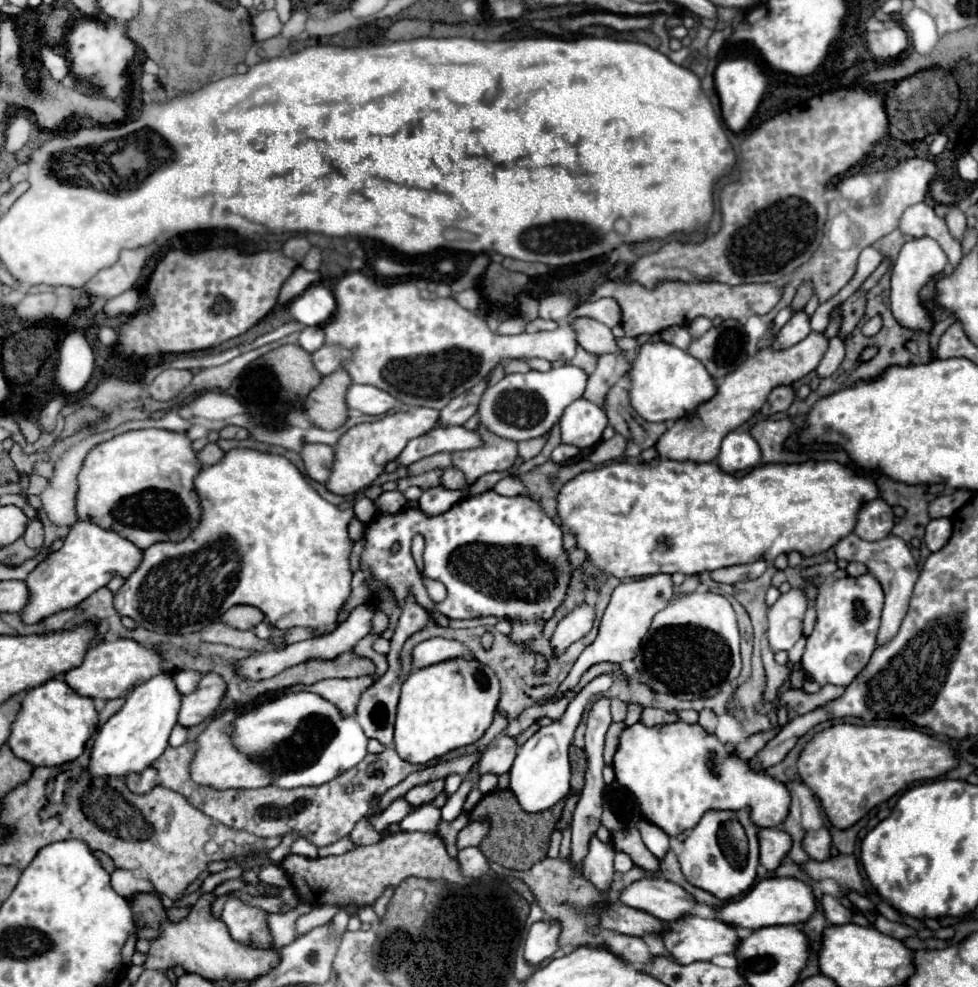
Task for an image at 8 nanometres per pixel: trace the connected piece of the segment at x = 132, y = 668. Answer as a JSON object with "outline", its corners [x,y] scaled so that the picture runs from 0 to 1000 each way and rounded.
{"outline":[[[122,646],[116,650],[101,650],[99,655],[91,657],[85,673],[71,679],[64,687],[83,705],[91,705],[95,709],[113,709],[130,705],[140,693],[165,681],[167,681],[167,663],[163,659],[150,657],[134,646]]]}

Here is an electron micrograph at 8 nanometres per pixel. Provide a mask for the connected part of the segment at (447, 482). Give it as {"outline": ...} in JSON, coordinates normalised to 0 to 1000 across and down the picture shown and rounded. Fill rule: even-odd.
{"outline":[[[457,474],[453,478],[453,486],[451,486],[451,492],[459,494],[459,496],[467,496],[475,490],[475,480],[469,476],[469,474]]]}

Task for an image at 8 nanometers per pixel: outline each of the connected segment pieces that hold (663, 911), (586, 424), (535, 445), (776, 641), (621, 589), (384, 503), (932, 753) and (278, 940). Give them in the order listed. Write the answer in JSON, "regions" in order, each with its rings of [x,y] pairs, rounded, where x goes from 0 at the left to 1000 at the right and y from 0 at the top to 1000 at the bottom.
{"regions":[[[[655,890],[635,904],[635,914],[674,932],[688,934],[711,920],[711,910],[680,890]]],[[[592,403],[578,413],[572,430],[576,450],[604,454],[615,446],[615,440],[623,428],[619,415],[612,409]]],[[[561,440],[529,450],[529,452],[531,452],[531,462],[533,462],[535,466],[543,466],[545,462],[549,462],[549,460],[555,456],[555,452],[557,452],[557,448],[559,448],[559,444],[561,444]]],[[[809,596],[786,616],[786,655],[790,661],[809,659],[821,644],[821,624],[825,620],[825,602],[821,596]]],[[[670,582],[670,584],[662,584],[655,588],[647,588],[647,590],[637,590],[627,598],[625,610],[617,622],[615,634],[612,634],[612,642],[608,646],[608,650],[604,655],[600,655],[594,665],[590,667],[590,671],[586,673],[582,685],[578,687],[578,691],[572,695],[570,703],[576,703],[578,699],[584,699],[594,683],[610,673],[610,671],[639,671],[639,669],[647,669],[657,644],[664,638],[664,632],[668,628],[668,624],[688,606],[688,588],[684,582]]],[[[406,496],[404,498],[392,498],[388,503],[388,507],[383,509],[383,513],[385,513],[385,519],[400,519],[400,521],[404,521],[404,519],[408,519],[414,513],[414,505]]],[[[856,734],[846,740],[835,742],[821,758],[815,770],[815,780],[825,798],[837,809],[848,833],[858,839],[870,839],[878,833],[889,821],[897,815],[907,813],[917,802],[942,790],[956,790],[979,776],[976,764],[968,752],[956,750],[954,746],[940,742],[936,738],[913,738],[913,736],[872,736],[872,734]]],[[[308,916],[308,918],[304,918],[304,922],[300,922],[296,926],[273,926],[279,956],[283,956],[283,958],[298,956],[302,952],[302,932],[306,930],[306,926],[316,924],[316,920],[318,918]]]]}

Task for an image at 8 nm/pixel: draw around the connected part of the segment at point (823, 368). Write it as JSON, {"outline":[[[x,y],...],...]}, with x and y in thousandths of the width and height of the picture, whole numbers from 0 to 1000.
{"outline":[[[858,340],[850,342],[850,344],[848,344],[848,353],[846,353],[846,357],[844,357],[839,369],[835,371],[835,379],[837,379],[839,383],[850,381],[850,379],[858,373],[862,361],[864,361],[864,349],[862,349],[862,344],[860,344]]]}

